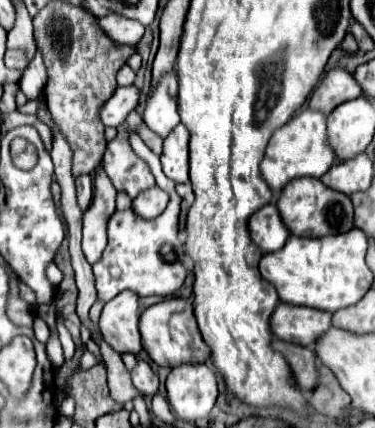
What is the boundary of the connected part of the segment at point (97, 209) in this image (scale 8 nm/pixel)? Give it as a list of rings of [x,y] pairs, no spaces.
[[[103,169],[95,173],[93,203],[83,215],[83,255],[93,265],[101,259],[107,245],[107,219],[115,211],[115,187]]]

